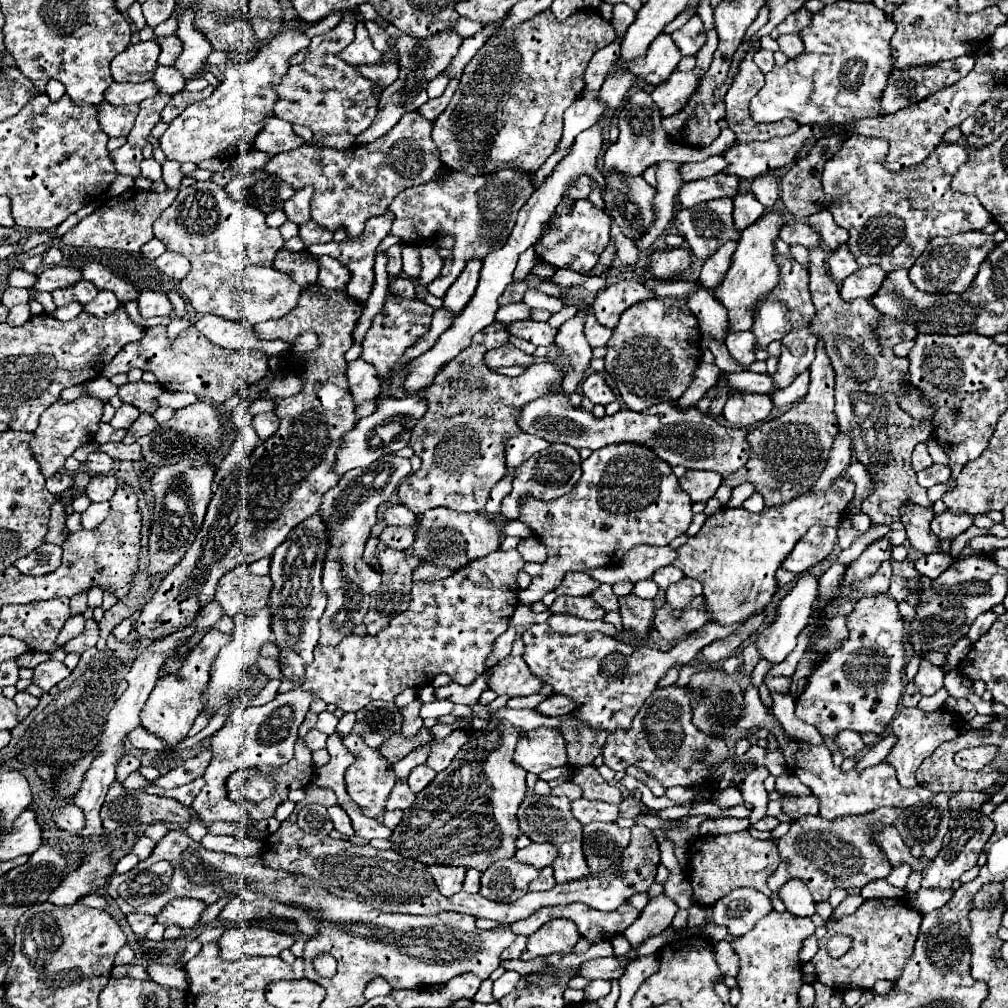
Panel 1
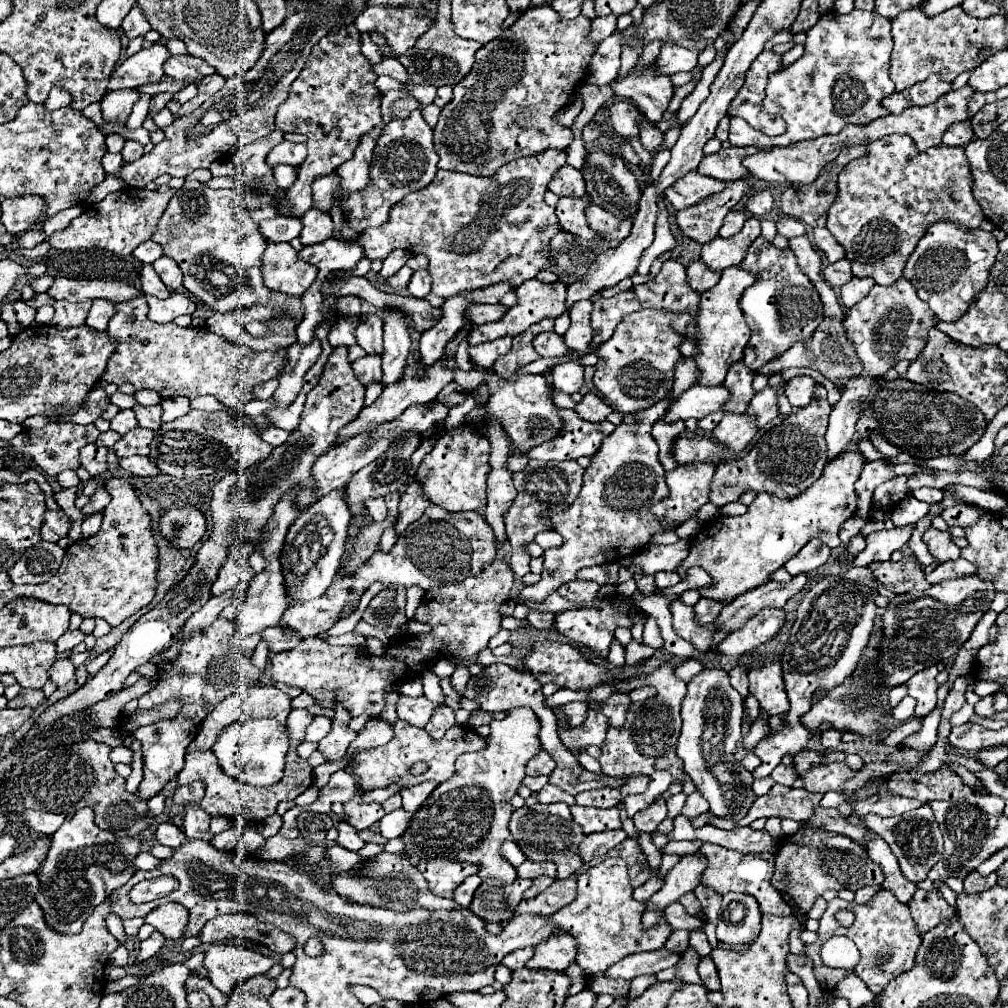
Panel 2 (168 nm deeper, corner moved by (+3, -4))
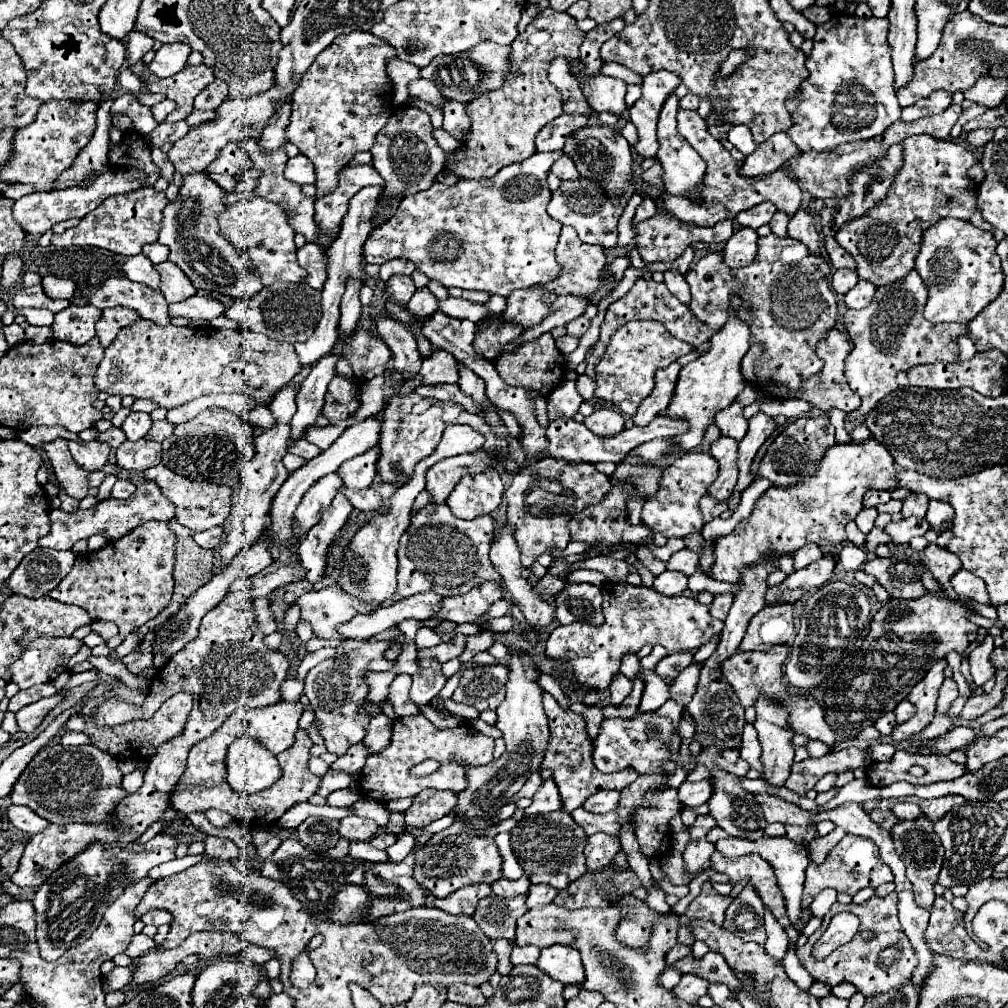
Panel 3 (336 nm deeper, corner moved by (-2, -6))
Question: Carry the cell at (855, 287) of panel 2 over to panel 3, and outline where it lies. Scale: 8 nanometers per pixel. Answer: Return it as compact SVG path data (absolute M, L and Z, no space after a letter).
M860 280L848 294L846 294L846 306L848 308L864 308L870 304L872 296L876 292L876 286L866 282L866 280Z

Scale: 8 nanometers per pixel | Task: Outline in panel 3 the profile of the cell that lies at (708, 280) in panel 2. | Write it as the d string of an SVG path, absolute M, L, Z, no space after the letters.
M770 234L758 240L758 254L752 264L728 268L722 260L722 252L714 252L694 264L686 274L686 282L692 290L690 310L714 332L724 324L724 310L730 310L730 296L752 304L752 310L738 308L738 318L744 320L752 332L750 350L740 364L742 376L764 396L788 400L796 398L802 382L818 374L824 366L814 354L814 348L834 326L838 310L828 276L830 266L826 260L810 254L800 240Z

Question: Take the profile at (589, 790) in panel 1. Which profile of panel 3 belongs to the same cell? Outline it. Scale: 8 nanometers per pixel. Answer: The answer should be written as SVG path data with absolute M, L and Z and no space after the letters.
M600 790L594 796L590 796L584 802L582 808L588 810L588 812L594 812L594 814L604 814L604 812L616 810L618 800L620 800L620 792L616 792L616 790Z

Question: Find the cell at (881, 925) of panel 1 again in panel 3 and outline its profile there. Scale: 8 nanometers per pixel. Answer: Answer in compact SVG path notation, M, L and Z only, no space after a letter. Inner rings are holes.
M896 892L888 894L886 898L872 896L864 904L854 904L854 902L850 902L850 904L838 904L838 902L832 904L830 912L824 916L824 922L822 922L820 930L816 930L802 948L796 948L796 956L814 980L826 982L830 986L836 986L840 982L850 982L864 996L874 996L874 994L880 994L880 992L888 992L890 988L900 988L902 986L900 982L908 980L912 976L914 968L918 966L918 958L912 950L912 944L906 938L906 934L902 932L902 926L898 922L898 896L896 896ZM840 912L856 914L860 918L860 930L874 930L876 938L866 942L860 936L854 936L848 944L838 946L834 952L830 952L830 956L826 956L822 962L818 962L812 956L812 946L818 942L818 938L828 928L830 918L834 914L840 914Z

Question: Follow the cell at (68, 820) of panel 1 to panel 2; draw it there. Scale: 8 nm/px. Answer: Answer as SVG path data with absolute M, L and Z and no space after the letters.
M25 810L25 822L33 828L33 830L37 830L37 832L41 832L41 834L53 834L63 822L65 822L65 818L67 816L63 816L63 814L53 814L53 812L35 812L35 810Z

